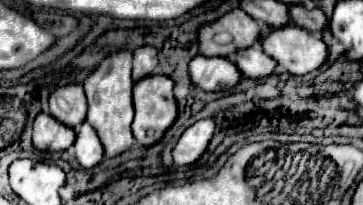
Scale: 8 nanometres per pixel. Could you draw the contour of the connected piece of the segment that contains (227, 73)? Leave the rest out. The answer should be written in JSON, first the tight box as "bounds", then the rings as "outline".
{"bounds":[188,55,240,91],"outline":[[[196,55],[188,63],[190,79],[194,87],[202,91],[230,89],[240,81],[240,71],[228,57],[204,57]]]}

